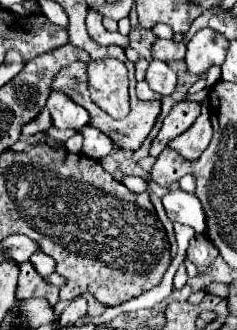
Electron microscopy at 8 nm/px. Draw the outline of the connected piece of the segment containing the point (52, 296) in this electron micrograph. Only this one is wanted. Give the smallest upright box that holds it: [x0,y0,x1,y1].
[17,262,59,306]

